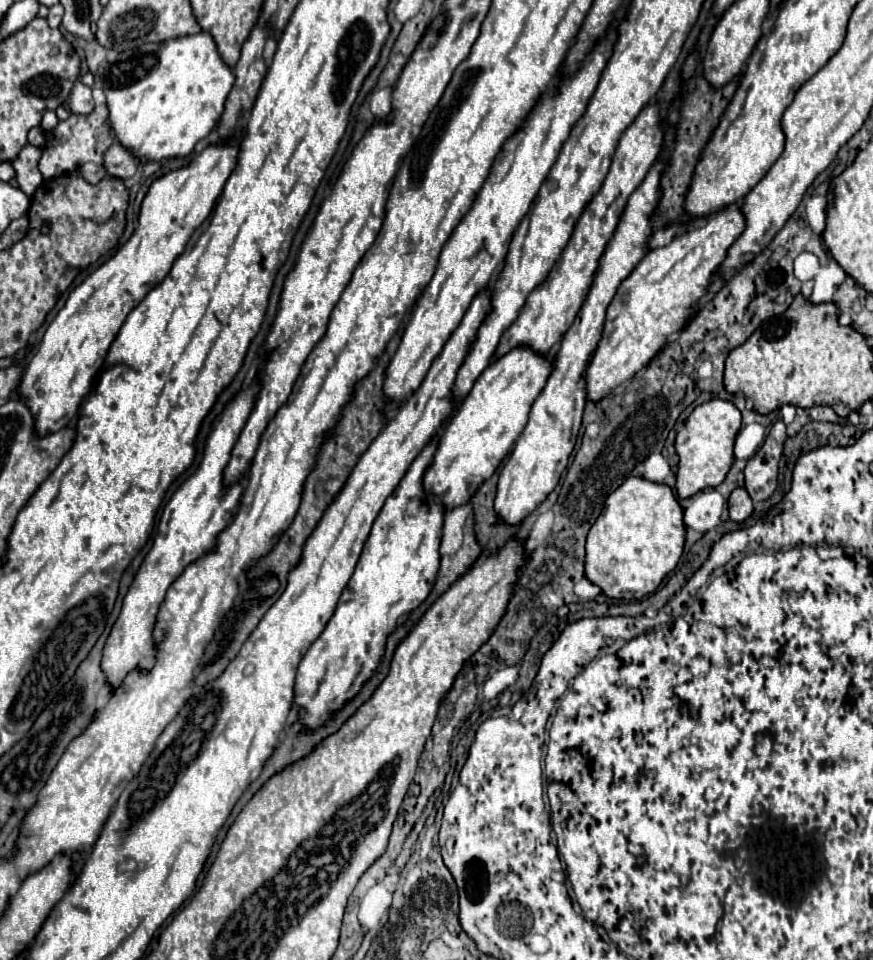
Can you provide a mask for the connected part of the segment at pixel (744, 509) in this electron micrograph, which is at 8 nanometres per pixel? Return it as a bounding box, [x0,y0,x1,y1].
[728,488,754,522]

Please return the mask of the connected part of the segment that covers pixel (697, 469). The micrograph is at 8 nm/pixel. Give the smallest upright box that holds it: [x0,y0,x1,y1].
[676,400,740,498]

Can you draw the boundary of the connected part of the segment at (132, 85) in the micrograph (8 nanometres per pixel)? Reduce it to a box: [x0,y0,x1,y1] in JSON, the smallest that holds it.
[98,32,234,160]

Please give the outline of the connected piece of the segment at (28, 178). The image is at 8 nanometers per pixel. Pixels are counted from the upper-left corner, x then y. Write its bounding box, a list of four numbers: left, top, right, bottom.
[12,144,42,196]

